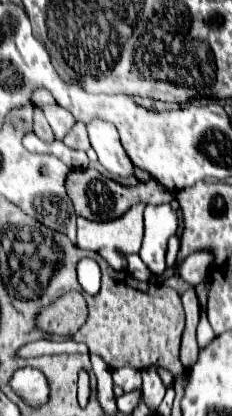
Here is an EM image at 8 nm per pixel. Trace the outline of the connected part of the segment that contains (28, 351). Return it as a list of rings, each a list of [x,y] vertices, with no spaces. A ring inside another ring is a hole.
[[[42,339],[42,341],[28,343],[28,345],[20,347],[16,357],[28,359],[28,357],[60,355],[60,353],[89,353],[89,350],[84,343],[76,343],[72,339],[66,339],[66,341],[48,341],[48,339]]]

